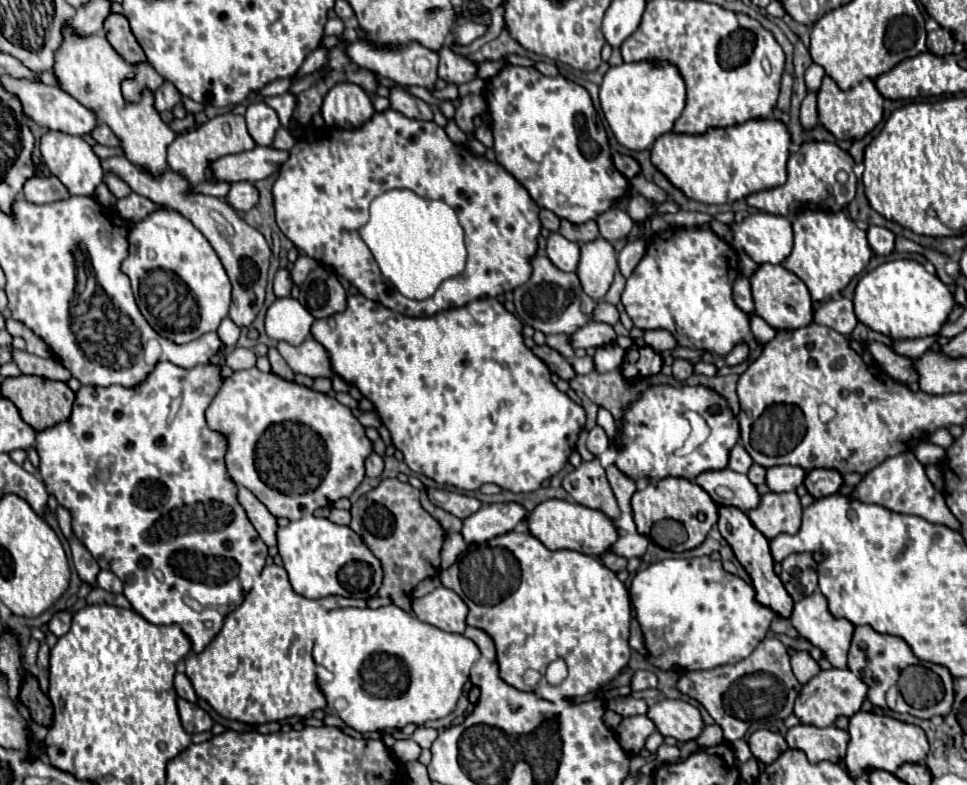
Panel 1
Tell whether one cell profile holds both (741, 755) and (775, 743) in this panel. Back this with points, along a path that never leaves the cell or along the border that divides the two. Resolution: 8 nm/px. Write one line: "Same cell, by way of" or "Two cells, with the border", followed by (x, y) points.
Two cells, with the border (746, 739), (748, 746), (752, 751), (753, 757)

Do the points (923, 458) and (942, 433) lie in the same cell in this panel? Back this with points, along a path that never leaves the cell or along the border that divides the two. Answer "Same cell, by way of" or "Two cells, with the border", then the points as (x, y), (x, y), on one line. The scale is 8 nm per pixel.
Two cells, with the border (926, 440), (928, 442), (931, 442), (932, 444), (936, 444), (936, 446), (941, 446), (945, 449)

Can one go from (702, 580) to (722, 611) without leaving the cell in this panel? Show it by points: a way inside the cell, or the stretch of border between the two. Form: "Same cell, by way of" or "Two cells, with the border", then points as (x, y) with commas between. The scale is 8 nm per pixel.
Same cell, by way of (719, 614)

